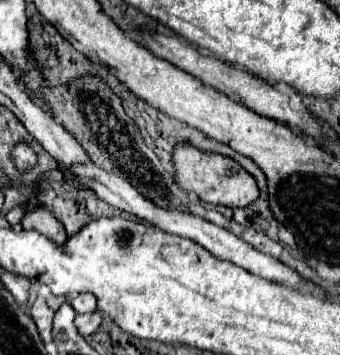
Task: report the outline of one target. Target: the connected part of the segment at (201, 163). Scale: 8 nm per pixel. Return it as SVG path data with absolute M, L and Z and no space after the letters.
M179 143L173 149L173 167L175 167L175 181L185 189L195 193L201 201L211 205L225 205L225 207L247 207L259 197L259 189L255 179L239 167L229 157L223 157L213 151L201 151L191 143Z

